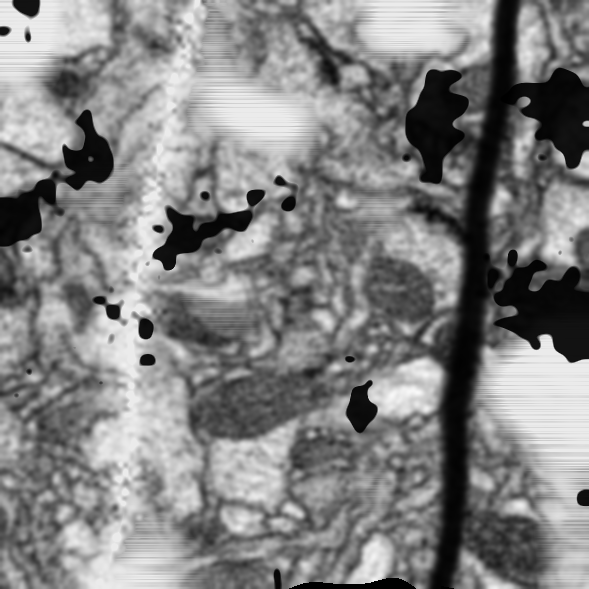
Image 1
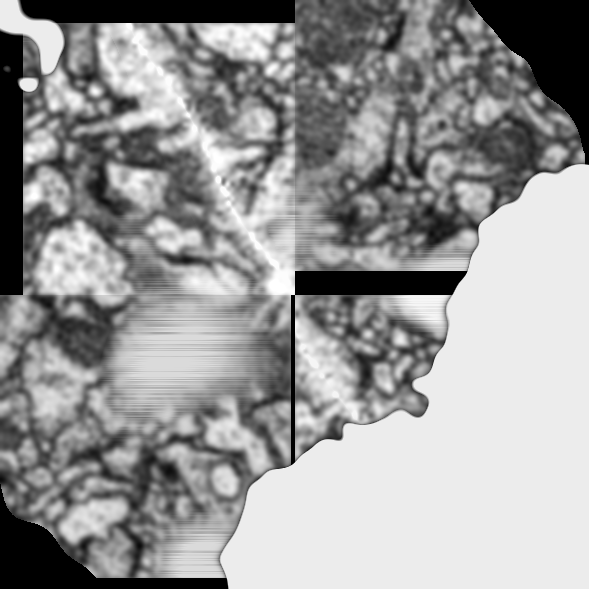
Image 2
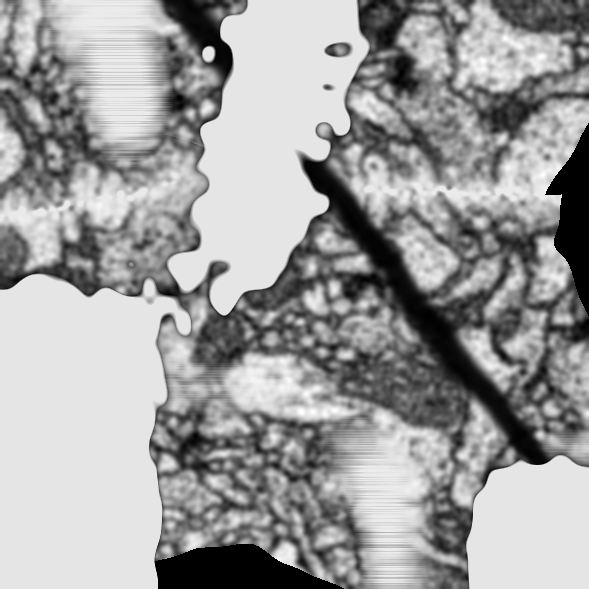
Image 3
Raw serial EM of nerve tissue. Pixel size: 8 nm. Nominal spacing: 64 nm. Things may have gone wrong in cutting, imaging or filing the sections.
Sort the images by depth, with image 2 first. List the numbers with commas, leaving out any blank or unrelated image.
2, 1, 3

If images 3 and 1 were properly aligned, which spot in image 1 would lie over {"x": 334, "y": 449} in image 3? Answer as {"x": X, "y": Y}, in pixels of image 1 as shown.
{"x": 333, "y": 456}

